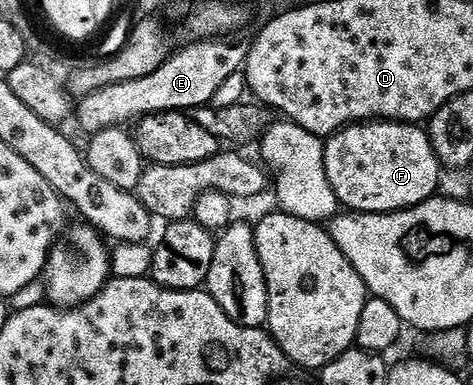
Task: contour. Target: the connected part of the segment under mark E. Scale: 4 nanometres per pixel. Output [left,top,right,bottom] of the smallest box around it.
[77,42,248,134]

